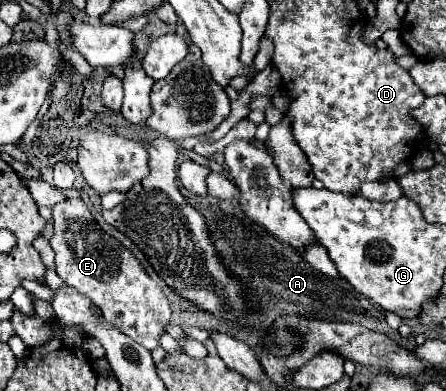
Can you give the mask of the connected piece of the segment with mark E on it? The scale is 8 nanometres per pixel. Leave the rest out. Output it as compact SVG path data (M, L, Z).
M71 198L63 200L53 208L53 238L51 238L51 248L55 250L55 264L57 264L57 274L61 280L65 280L69 286L77 288L81 294L89 296L97 308L103 310L103 316L117 326L123 334L145 346L147 350L153 350L159 346L159 336L165 332L165 324L171 318L171 308L169 302L163 294L163 290L147 276L145 268L137 262L137 258L127 250L119 240L103 232L103 228L95 222L91 216L87 204L81 198Z

